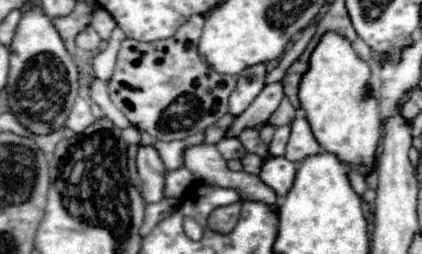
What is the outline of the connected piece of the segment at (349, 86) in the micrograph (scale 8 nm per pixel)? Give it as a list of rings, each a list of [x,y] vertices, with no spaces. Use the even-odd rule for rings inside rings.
[[[327,31],[327,33],[323,33],[323,37],[319,39],[317,47],[313,49],[313,53],[309,57],[309,69],[303,73],[303,77],[299,81],[299,93],[297,93],[301,109],[305,109],[307,121],[311,125],[311,131],[313,131],[315,139],[319,141],[319,145],[325,151],[335,153],[341,161],[359,165],[365,169],[371,169],[373,157],[375,157],[375,147],[381,137],[381,121],[377,115],[377,101],[375,101],[373,93],[367,89],[369,81],[371,81],[371,69],[355,53],[353,45],[343,35],[339,35],[335,31]]]

